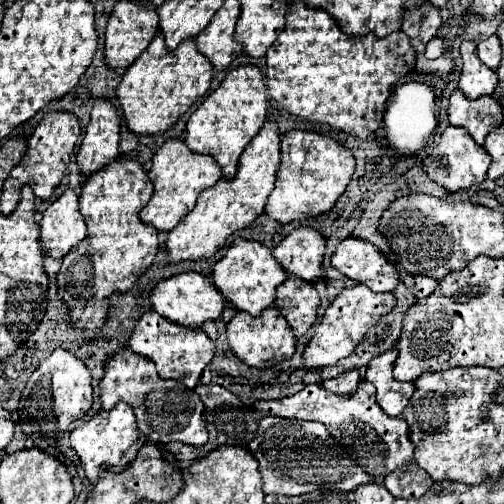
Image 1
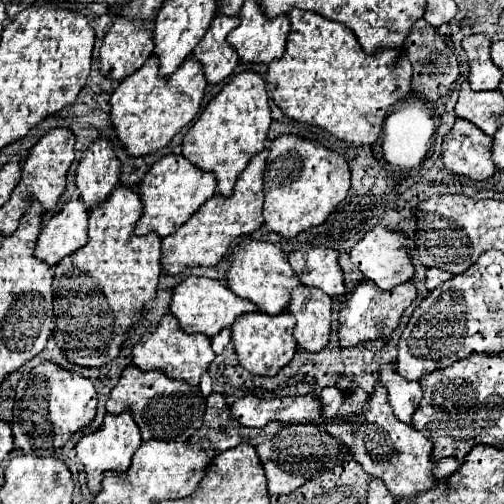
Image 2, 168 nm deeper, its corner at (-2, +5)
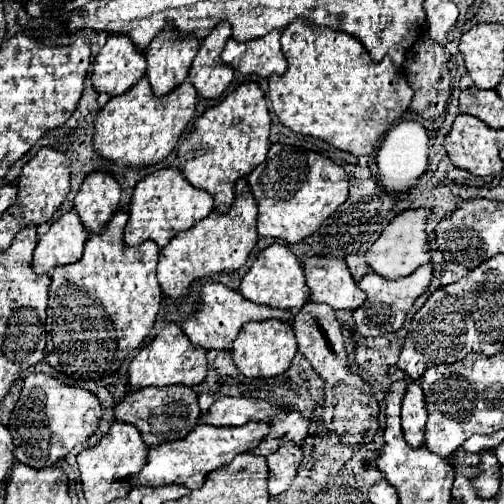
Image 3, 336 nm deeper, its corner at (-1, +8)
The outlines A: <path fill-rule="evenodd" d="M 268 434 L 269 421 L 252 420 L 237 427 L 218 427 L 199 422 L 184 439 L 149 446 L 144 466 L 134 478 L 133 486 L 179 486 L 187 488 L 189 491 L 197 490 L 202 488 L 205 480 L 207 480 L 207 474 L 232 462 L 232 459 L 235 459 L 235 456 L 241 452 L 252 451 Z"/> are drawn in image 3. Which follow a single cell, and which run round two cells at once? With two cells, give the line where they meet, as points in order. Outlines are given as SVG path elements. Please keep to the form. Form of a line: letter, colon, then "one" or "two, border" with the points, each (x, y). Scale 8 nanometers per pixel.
A: one

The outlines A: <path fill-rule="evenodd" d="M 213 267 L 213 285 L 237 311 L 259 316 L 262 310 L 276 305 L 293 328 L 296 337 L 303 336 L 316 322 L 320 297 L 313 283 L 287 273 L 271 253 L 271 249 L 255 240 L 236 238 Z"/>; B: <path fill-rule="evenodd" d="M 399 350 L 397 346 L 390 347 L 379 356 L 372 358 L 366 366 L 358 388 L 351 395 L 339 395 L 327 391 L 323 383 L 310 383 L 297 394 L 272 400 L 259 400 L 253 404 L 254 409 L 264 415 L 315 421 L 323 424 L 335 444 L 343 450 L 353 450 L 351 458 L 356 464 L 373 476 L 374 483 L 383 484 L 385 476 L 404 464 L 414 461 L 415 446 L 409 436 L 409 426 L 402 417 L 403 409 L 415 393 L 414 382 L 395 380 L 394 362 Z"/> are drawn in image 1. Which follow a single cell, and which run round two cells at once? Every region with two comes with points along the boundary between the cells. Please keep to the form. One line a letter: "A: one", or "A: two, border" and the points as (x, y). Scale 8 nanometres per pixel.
A: two, border (287, 273), (285, 279), (275, 289), (274, 304)
B: two, border (361, 377), (365, 378), (374, 387), (375, 399), (378, 405), (388, 415), (401, 417)

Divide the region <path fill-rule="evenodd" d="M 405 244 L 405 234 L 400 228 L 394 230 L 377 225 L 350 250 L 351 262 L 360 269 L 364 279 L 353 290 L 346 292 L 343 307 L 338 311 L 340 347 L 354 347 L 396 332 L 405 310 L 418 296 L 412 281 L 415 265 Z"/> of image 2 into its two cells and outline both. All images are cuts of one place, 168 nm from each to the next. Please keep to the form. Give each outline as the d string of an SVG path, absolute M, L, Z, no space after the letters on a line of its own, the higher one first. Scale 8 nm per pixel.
M377 225L359 243L353 246L352 250L350 250L350 259L360 269L364 278L374 281L377 287L383 290L391 290L397 285L412 280L416 271L405 244L405 234L400 228L394 230L390 229L390 227Z
M364 278L353 290L346 292L343 307L338 311L340 347L354 347L359 343L373 341L373 339L389 337L393 332L396 332L402 315L417 296L418 290L412 280L397 285L391 290L383 290L377 287L374 281Z

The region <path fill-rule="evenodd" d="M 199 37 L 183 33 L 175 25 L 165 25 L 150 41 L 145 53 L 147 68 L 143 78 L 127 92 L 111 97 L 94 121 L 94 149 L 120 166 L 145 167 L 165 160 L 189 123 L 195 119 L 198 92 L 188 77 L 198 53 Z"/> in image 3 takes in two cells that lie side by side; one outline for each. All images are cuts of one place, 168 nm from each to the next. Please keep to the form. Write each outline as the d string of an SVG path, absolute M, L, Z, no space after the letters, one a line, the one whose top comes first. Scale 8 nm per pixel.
M165 25L157 36L153 37L147 50L144 51L147 63L145 75L156 96L170 92L188 77L192 61L198 53L200 41L201 39L195 36L195 33L180 32L175 25Z
M147 76L131 86L127 92L111 97L99 110L94 121L94 149L108 161L120 166L145 167L165 160L189 123L195 119L198 92L190 77L170 92L156 96Z

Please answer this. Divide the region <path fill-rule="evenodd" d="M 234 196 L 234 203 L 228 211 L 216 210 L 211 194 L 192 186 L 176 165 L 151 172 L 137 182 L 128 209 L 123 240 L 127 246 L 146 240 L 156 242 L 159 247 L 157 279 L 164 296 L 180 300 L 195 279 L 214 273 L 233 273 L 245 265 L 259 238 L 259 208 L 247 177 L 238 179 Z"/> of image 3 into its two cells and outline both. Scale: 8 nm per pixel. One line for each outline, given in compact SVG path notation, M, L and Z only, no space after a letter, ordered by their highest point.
M175 166L151 172L134 187L128 209L128 223L123 240L127 246L134 246L153 240L163 247L183 230L188 230L196 221L208 216L214 207L214 199L207 190L192 186L183 172Z
M247 177L238 179L234 186L234 203L226 212L213 209L208 216L196 221L188 230L176 234L166 246L159 247L157 279L163 295L180 300L191 283L214 273L233 273L245 265L256 246L258 204L248 185Z

